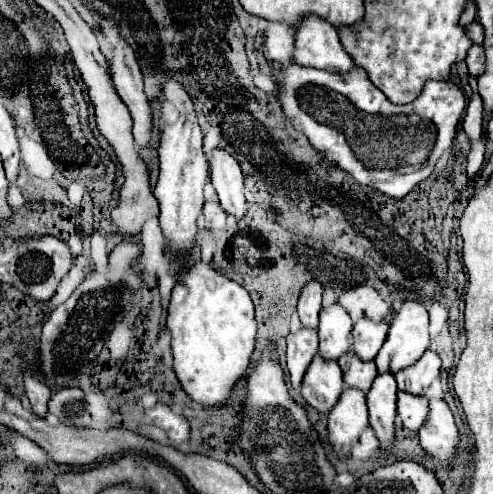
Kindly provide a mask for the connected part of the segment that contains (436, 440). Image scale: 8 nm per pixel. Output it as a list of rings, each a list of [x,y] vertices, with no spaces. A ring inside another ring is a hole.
[[[431,400],[429,408],[427,422],[419,430],[419,444],[429,456],[449,464],[457,456],[459,428],[445,400]]]

